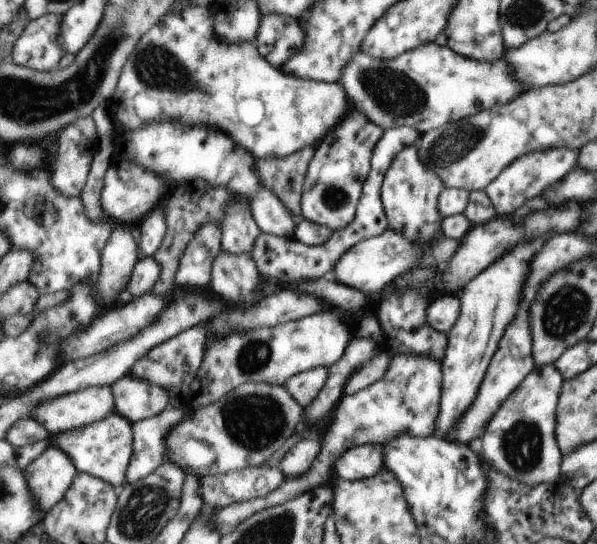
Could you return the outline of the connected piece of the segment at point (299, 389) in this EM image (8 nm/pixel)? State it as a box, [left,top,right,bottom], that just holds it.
[285,367,327,408]

